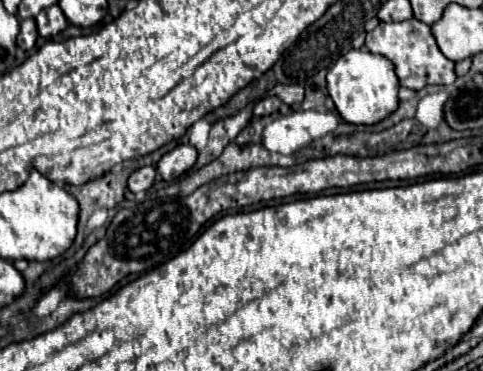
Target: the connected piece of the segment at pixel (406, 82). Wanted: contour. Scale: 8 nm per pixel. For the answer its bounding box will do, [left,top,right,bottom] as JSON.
[366,19,456,91]

